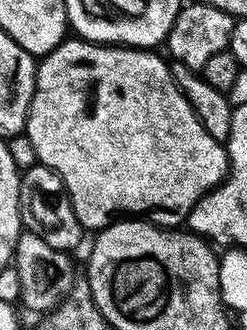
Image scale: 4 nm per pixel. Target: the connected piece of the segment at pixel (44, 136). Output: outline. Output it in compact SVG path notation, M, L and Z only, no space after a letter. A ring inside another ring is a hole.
M73 36L59 43L50 54L44 55L37 62L37 79L23 133L35 147L38 163L54 170L63 180L69 193L71 208L75 208L75 216L79 216L79 224L86 231L100 231L118 216L147 216L148 221L162 228L180 227L188 219L191 208L195 208L200 198L209 194L216 186L220 186L229 173L228 149L219 140L215 140L215 136L210 136L203 124L199 124L199 116L195 116L191 104L187 104L183 92L171 76L169 62L162 58L149 48L111 46L100 42L86 42Z

